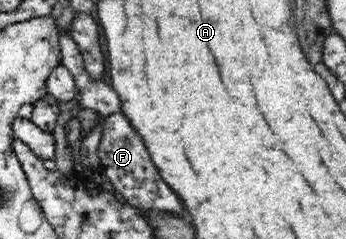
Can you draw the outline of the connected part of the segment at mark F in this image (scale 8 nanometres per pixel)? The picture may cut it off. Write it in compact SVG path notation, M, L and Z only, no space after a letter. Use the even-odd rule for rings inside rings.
M122 112L112 113L104 118L101 136L97 145L97 156L100 160L100 169L113 184L112 193L114 195L123 196L126 202L134 207L154 209L157 212L165 211L171 215L179 215L189 219L189 212L184 210L180 198L161 178L142 138L135 132Z

